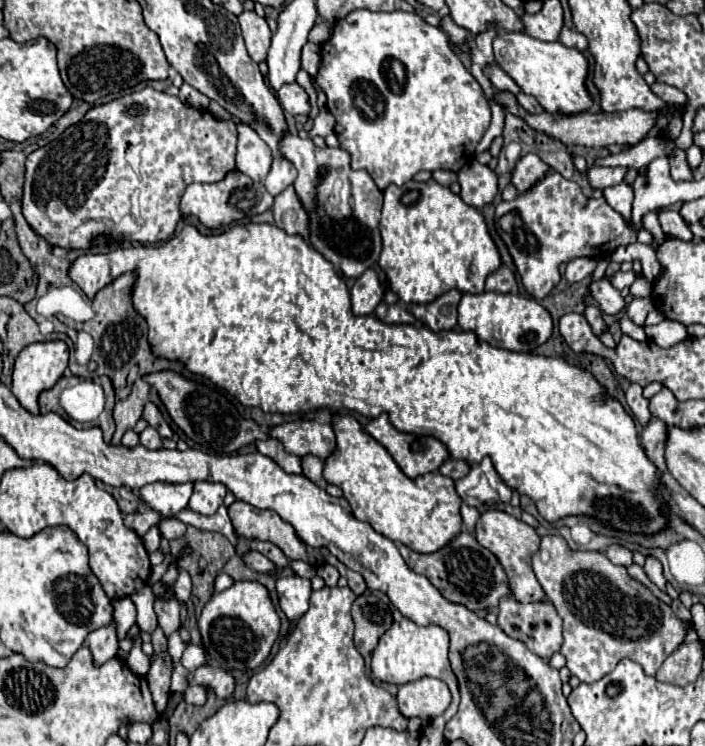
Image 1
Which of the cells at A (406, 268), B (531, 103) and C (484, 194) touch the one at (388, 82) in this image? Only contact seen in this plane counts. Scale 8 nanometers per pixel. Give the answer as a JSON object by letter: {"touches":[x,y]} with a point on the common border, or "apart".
{"A":{"touches":[397,184]},"B":"apart","C":{"touches":[465,164]}}

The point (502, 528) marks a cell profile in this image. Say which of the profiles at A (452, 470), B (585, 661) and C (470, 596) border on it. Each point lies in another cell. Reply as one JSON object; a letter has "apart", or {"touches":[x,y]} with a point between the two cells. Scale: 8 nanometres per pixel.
{"A":"apart","B":{"touches":[534,572]},"C":{"touches":[496,558]}}

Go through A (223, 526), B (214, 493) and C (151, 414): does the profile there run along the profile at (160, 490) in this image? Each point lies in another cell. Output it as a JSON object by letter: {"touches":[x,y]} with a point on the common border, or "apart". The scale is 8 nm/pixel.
{"A":{"touches":[181,512]},"B":{"touches":[189,496]},"C":"apart"}

